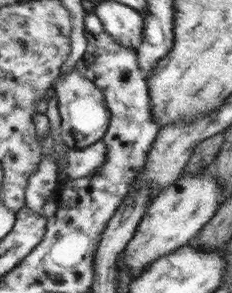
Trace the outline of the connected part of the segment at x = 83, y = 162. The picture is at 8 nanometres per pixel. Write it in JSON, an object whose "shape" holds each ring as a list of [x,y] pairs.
{"shape":[[[102,140],[84,149],[72,149],[66,145],[68,179],[96,176],[98,169],[105,165],[107,144]]]}

